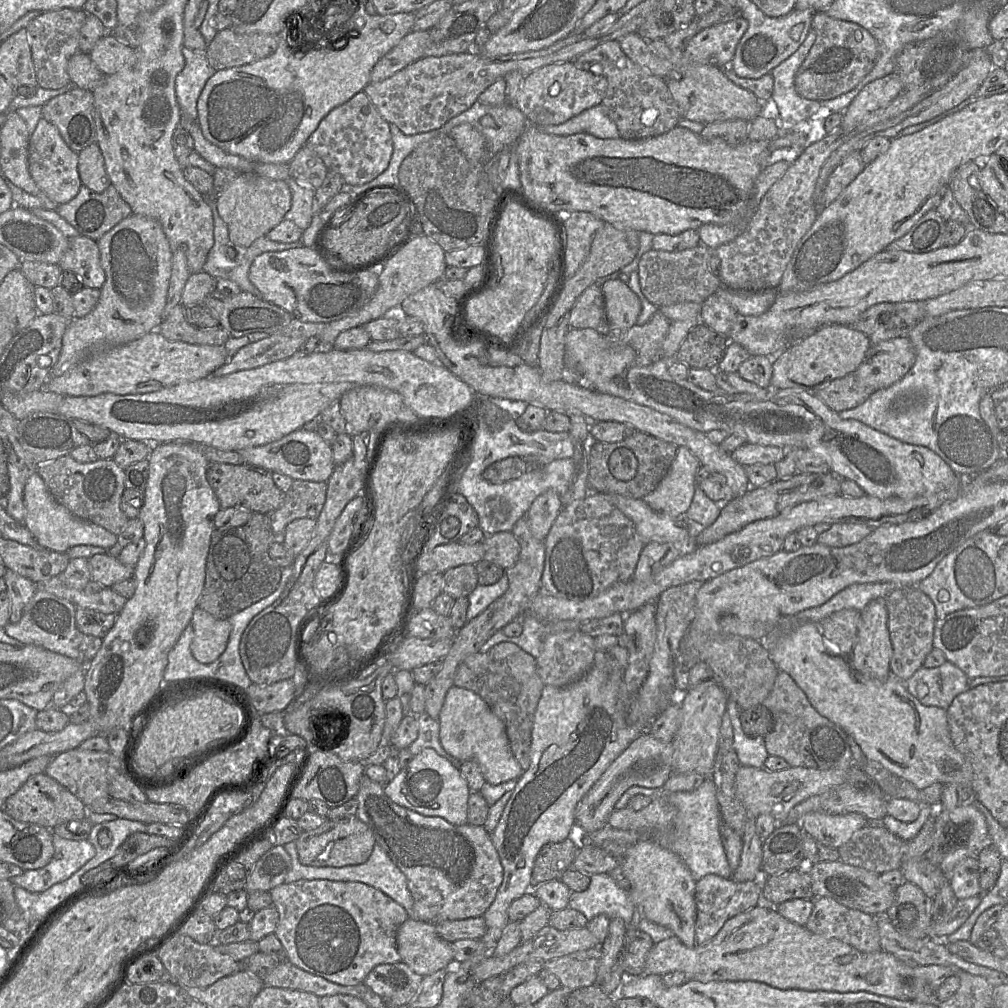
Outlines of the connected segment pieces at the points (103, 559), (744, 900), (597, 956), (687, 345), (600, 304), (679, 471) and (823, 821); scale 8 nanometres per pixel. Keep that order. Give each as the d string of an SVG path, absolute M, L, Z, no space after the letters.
M108 553L95 554L88 559L90 580L100 583L104 587L133 578L134 567L122 564L118 558Z
M707 874L696 881L695 904L695 939L697 945L711 940L730 918L763 903L761 880L736 882L732 878L722 878L715 874Z
M600 947L577 951L546 961L543 968L553 973L569 991L594 985L602 957Z
M700 322L681 343L676 360L689 368L716 369L724 357L728 343L728 338Z
M592 284L579 296L570 311L569 328L591 328L602 335L612 331L600 286Z
M679 446L677 454L665 477L654 491L644 496L642 499L657 512L673 517L685 514L694 496L696 488L695 475L700 466L700 461L689 448Z
M824 812L807 813L799 823L808 835L835 849L847 843L867 824L868 820L858 813L834 815Z

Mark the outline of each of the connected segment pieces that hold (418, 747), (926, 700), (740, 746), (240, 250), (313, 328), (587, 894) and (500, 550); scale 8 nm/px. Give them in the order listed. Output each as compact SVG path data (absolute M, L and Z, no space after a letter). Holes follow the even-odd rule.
M427 712L415 716L418 722L418 736L408 747L409 751L415 756L423 749L431 748L459 769L462 762L447 753L440 743L438 720L433 719Z
M947 660L934 668L922 666L905 683L909 693L923 705L947 710L957 695L969 689L968 680L962 670ZM919 683L924 683L929 688L923 697L919 697L917 691Z
M733 703L729 704L729 714L733 729L733 746L741 766L763 768L769 754L765 747L764 737L748 736L744 733L740 712Z
M209 201L213 213L213 234L214 234L214 244L210 249L206 262L202 268L203 272L208 273L215 279L228 279L235 282L242 291L249 292L256 297L262 299L260 291L252 284L249 280L248 274L249 269L254 261L254 259L264 253L264 252L274 252L274 251L283 251L288 249L299 248L302 246L301 240L291 243L282 243L271 241L266 236L261 236L257 238L251 245L248 247L243 247L236 245L229 239L229 232L226 223L220 217L215 201Z
M293 318L291 322L266 339L250 343L230 356L228 361L216 369L214 377L227 376L229 374L258 368L266 364L289 358L299 354L311 337L317 337L325 328L325 323L301 322Z
M608 873L592 874L590 879L585 891L571 892L568 907L583 913L588 921L605 914L630 923L635 905L628 890L619 887Z
M501 531L486 535L482 542L485 546L485 560L502 567L504 570L517 562L520 544L512 531Z

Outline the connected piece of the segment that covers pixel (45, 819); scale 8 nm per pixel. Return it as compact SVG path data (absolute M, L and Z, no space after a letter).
M45 773L31 776L17 792L7 798L2 810L17 821L37 824L47 829L86 817L86 806L80 799Z

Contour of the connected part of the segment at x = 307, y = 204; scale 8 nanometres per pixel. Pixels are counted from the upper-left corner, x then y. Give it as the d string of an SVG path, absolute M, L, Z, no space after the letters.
M290 177L285 181L291 191L291 207L284 219L294 222L301 230L309 227L313 216L313 198L315 189L299 183Z

